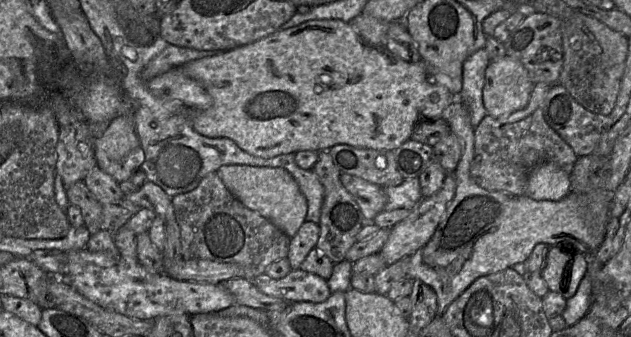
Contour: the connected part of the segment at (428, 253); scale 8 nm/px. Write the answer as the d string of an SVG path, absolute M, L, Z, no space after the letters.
M455 98L454 102L450 106L450 111L447 113L446 119L449 122L450 131L455 134L457 137L460 146L461 146L461 158L457 167L455 168L454 176L456 179L456 191L452 201L449 203L446 212L444 213L439 225L437 226L432 238L425 244L423 247L418 249L412 256L410 256L410 266L408 271L408 278L413 280L419 280L422 283L430 286L437 295L437 314L436 316L441 316L448 306L460 295L462 294L477 278L482 276L497 273L503 271L505 269L513 267L513 265L525 262L534 247L540 243L545 243L549 246L559 246L563 248L567 248L568 251L571 252L572 258L569 261L569 265L573 262L576 254L584 253L588 255L589 253L595 252L599 246L602 244L605 235L606 229L601 229L600 232L594 232L594 227L590 226L586 220L586 209L587 209L587 196L586 194L582 194L580 192L572 192L570 191L563 199L559 201L536 201L525 195L523 196L514 196L511 194L507 194L504 192L490 192L479 187L471 178L470 169L474 159L474 131L475 128L472 126L470 121L470 113L468 108L461 103L461 101Z

